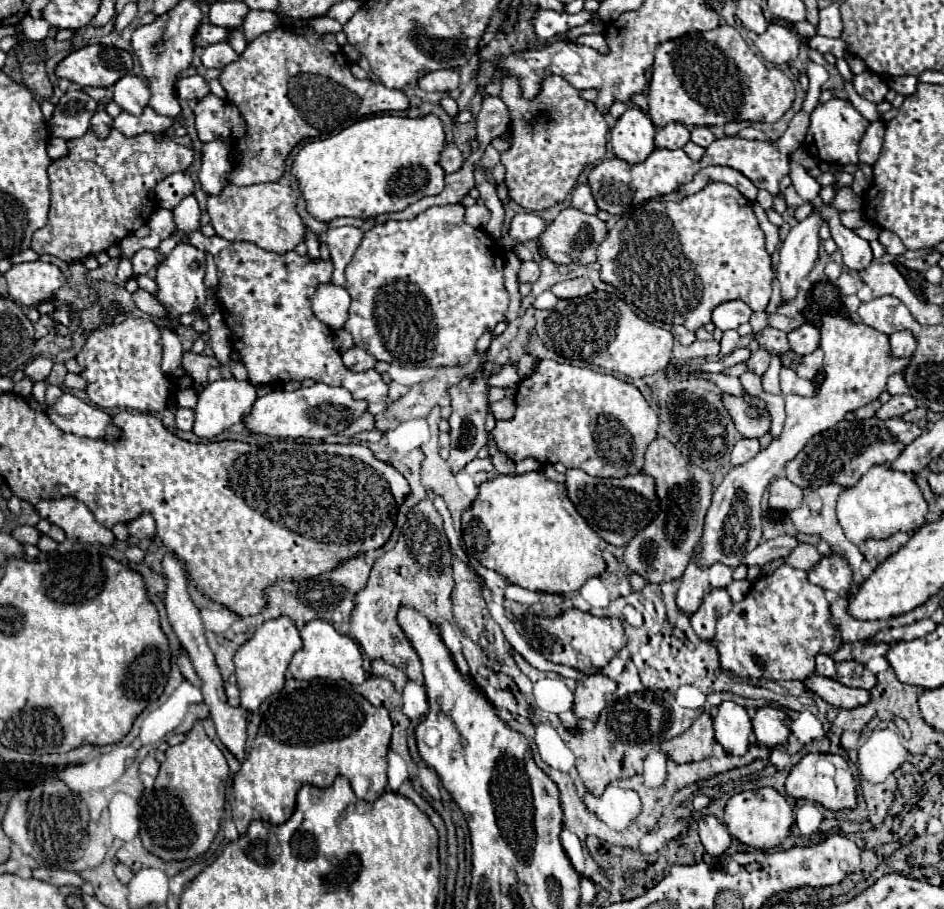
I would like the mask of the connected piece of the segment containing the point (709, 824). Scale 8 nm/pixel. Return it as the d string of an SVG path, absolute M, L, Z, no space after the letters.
M705 816L699 820L699 836L707 854L715 858L731 846L731 836L727 828L715 816Z

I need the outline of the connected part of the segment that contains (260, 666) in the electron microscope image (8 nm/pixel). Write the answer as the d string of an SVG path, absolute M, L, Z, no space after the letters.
M289 618L267 620L235 654L235 676L241 690L241 706L249 712L257 712L261 702L271 694L283 690L285 672L293 654L301 648L301 636L297 626Z

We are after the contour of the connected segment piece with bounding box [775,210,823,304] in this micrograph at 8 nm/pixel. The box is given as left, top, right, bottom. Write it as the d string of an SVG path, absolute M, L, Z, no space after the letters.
M817 210L795 224L779 248L779 264L775 268L777 280L781 284L781 300L783 304L791 302L797 296L799 282L813 270L819 252L819 226L821 216Z

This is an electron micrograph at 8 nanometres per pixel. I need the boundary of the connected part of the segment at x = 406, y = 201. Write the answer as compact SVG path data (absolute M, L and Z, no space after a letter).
M379 114L379 116L369 116L369 118L363 118L359 122L355 122L353 126L341 130L337 136L331 136L327 140L315 140L315 142L309 142L305 144L299 154L295 156L293 160L293 166L291 166L291 174L295 176L297 184L299 184L299 190L305 198L305 210L315 218L315 220L321 220L321 222L331 222L333 218L341 218L341 216L353 216L353 218L375 218L379 214L387 214L387 212L401 212L405 210L409 204L425 198L425 196L435 196L443 190L443 178L445 178L445 172L439 164L439 158L441 158L441 152L443 152L443 144L445 144L445 134L443 134L443 126L441 126L441 120L433 114L425 116L425 118L401 118L401 116L389 116L389 114Z

